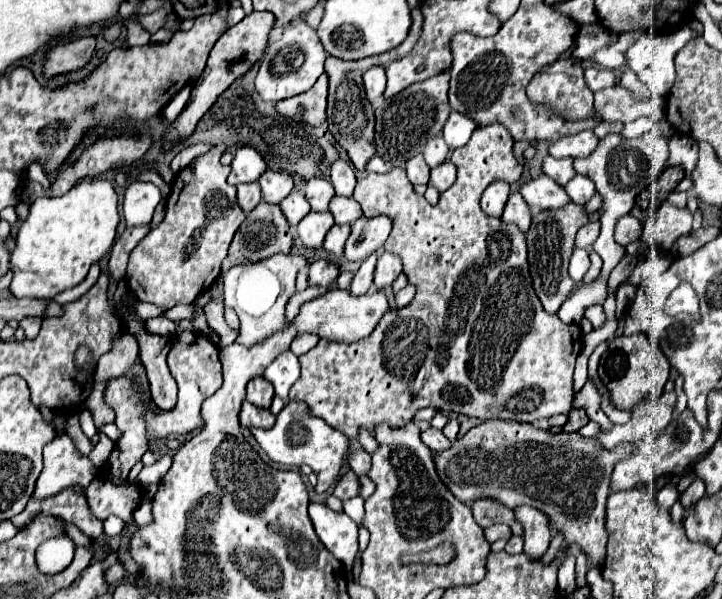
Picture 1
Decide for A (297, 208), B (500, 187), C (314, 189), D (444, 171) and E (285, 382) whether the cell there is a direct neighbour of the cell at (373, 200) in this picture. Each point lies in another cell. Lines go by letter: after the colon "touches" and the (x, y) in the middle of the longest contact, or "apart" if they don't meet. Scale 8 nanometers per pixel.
A: apart
B: touches (481, 196)
C: apart
D: touches (455, 178)
E: touches (296, 379)

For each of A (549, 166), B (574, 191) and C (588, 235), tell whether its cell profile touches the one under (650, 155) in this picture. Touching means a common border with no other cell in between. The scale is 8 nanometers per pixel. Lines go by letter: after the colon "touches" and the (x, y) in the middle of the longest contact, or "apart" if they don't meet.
A: touches (573, 166)
B: touches (588, 178)
C: touches (598, 234)

